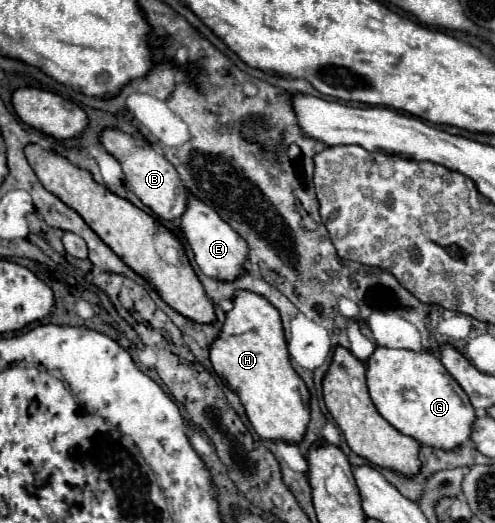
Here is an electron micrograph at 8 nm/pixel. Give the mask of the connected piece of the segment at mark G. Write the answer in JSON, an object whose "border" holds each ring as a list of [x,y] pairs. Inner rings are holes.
{"border":[[[376,347],[366,363],[366,377],[370,397],[378,413],[402,435],[416,439],[422,447],[436,447],[454,451],[470,441],[472,425],[476,421],[474,407],[464,389],[448,375],[446,367],[432,353]],[[402,391],[416,391],[416,399],[408,401]]]}

